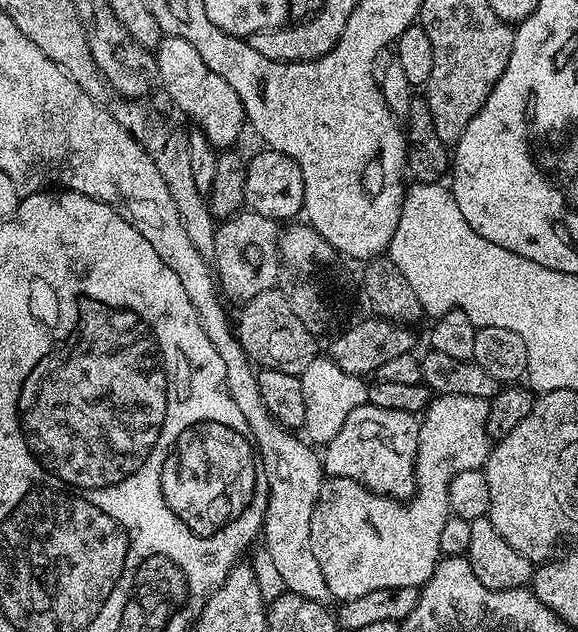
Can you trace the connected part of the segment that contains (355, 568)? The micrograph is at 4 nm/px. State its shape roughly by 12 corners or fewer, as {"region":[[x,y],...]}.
{"region":[[489,399],[420,418],[403,502],[329,477],[310,548],[336,600],[421,587],[448,485],[488,461]]}

